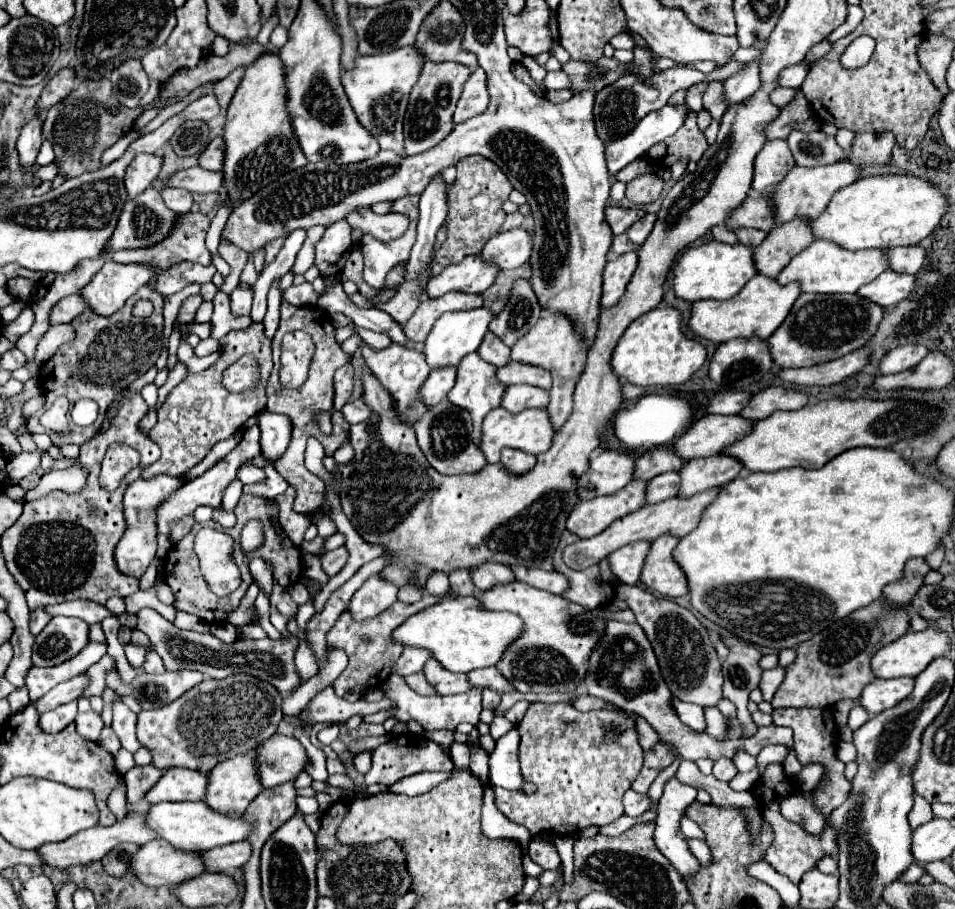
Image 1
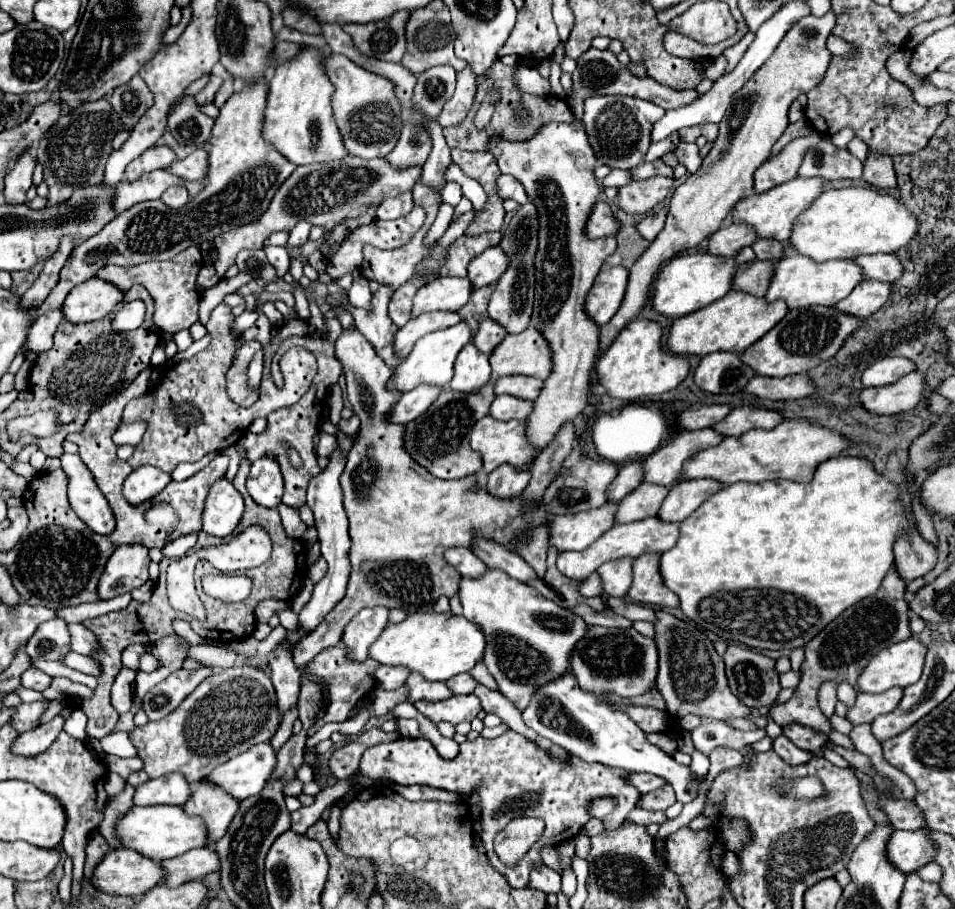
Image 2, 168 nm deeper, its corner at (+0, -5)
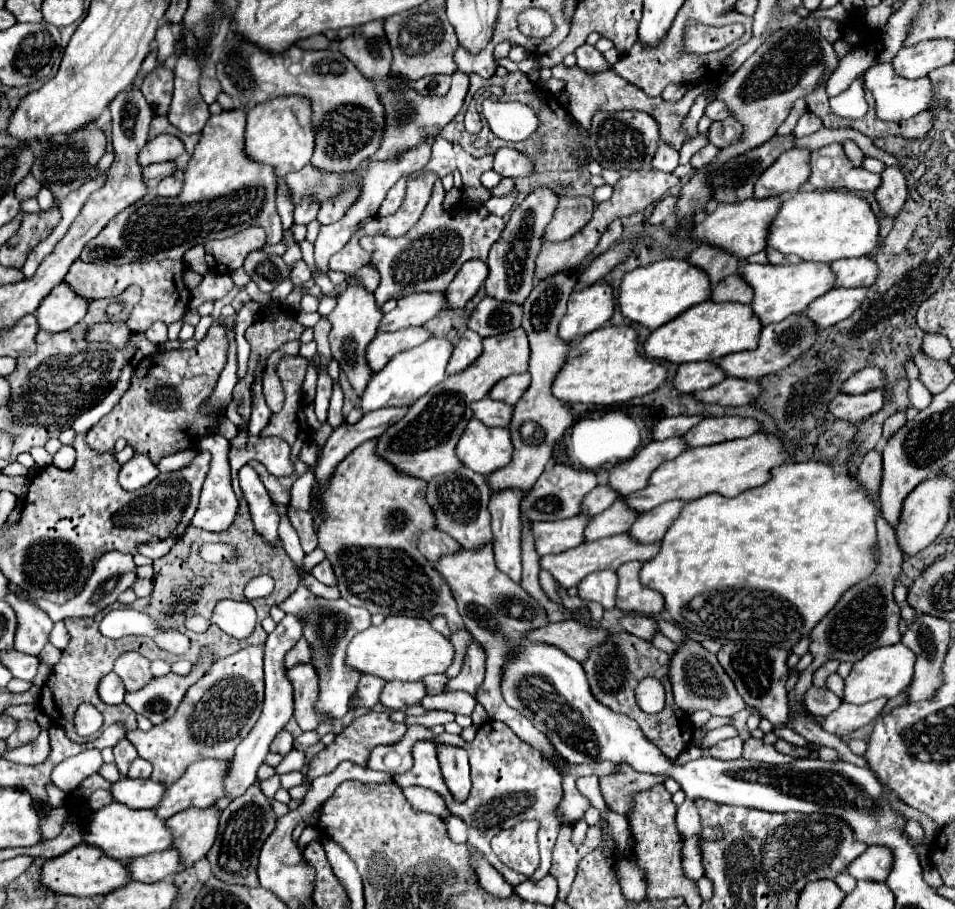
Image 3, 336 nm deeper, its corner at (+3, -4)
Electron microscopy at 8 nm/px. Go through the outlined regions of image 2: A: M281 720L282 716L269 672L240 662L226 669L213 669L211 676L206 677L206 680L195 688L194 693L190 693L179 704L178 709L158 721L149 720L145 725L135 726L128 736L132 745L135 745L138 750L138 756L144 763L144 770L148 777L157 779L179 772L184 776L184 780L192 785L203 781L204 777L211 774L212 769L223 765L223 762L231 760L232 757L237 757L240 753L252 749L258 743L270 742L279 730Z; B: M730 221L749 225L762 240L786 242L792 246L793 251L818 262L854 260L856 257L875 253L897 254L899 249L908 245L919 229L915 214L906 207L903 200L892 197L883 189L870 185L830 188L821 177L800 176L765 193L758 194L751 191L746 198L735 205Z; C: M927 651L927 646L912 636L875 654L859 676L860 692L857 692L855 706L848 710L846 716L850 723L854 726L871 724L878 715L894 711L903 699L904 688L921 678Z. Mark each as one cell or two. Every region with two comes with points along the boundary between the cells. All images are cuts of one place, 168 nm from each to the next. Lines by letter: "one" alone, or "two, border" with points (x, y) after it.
A: one
B: two, border (826, 186), (796, 219), (791, 227), (787, 242)
C: two, border (903, 688), (891, 687), (882, 692), (860, 692)

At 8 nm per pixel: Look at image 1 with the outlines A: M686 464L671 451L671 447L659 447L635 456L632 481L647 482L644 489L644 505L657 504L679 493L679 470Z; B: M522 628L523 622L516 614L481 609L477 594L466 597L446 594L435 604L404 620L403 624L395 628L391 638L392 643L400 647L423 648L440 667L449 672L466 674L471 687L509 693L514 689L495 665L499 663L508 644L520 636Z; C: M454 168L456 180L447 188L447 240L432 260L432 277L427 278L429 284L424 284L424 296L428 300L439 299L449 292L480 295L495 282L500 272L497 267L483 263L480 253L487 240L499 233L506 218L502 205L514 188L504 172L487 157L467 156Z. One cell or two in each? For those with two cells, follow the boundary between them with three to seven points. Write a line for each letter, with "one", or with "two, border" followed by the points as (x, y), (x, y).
A: two, border (678, 473), (674, 470), (665, 471), (646, 481)
B: two, border (494, 666), (490, 665), (471, 669), (465, 673)
C: two, border (479, 255), (468, 254), (461, 261), (447, 265), (437, 275), (432, 276)

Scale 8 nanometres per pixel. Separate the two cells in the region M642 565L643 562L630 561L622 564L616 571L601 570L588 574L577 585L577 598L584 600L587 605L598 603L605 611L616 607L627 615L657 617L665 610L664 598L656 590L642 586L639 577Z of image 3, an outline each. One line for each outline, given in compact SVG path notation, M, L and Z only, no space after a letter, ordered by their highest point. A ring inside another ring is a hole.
M630 561L616 569L615 607L627 615L657 617L664 609L664 598L640 583L643 562Z
M601 570L585 576L577 585L577 598L585 603L598 603L602 609L612 610L615 607L617 574L615 570Z

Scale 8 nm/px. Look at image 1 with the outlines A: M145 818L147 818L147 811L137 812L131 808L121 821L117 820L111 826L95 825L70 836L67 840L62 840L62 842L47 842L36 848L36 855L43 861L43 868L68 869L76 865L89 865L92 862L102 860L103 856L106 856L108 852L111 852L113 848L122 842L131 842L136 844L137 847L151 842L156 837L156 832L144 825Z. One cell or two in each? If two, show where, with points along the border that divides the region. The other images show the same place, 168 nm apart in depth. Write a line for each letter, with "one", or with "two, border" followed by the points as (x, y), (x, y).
A: one

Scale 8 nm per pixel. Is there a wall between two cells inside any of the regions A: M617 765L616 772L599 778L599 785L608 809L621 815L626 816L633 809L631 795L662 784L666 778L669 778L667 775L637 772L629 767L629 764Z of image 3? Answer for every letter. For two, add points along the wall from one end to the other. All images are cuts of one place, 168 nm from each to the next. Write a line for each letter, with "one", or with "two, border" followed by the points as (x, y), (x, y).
A: one

